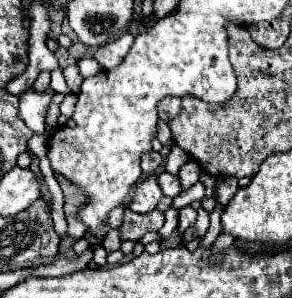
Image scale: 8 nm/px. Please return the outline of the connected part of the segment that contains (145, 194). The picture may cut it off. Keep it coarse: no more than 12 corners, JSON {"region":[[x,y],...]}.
{"region":[[156,174],[144,176],[128,202],[132,212],[152,212],[162,196]]}

